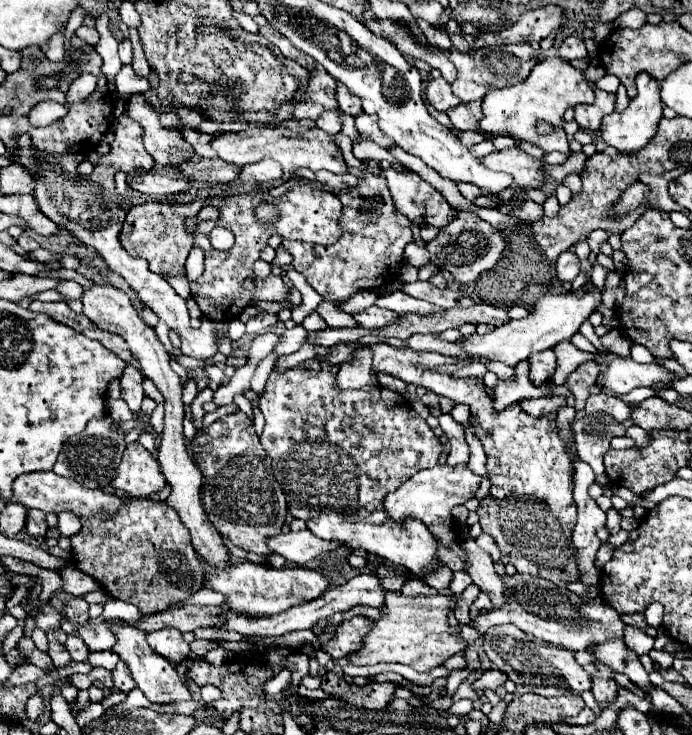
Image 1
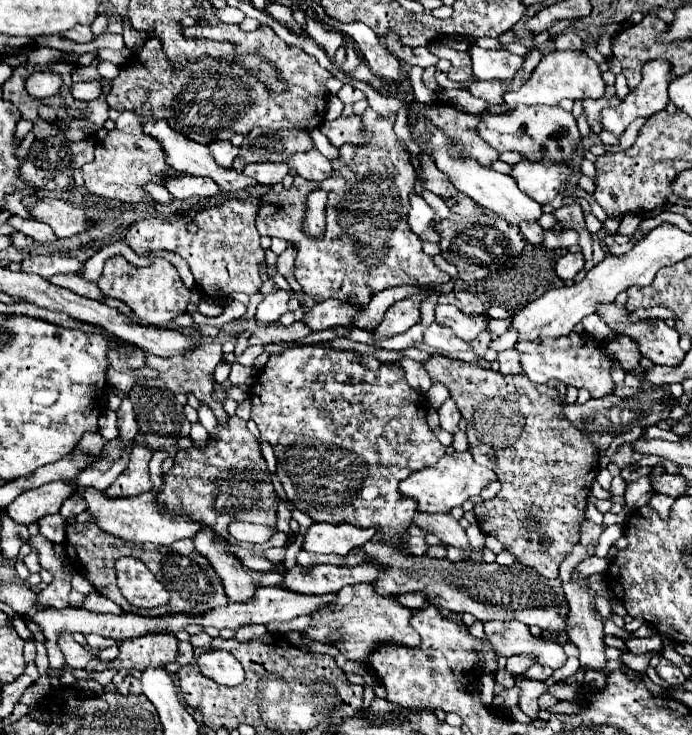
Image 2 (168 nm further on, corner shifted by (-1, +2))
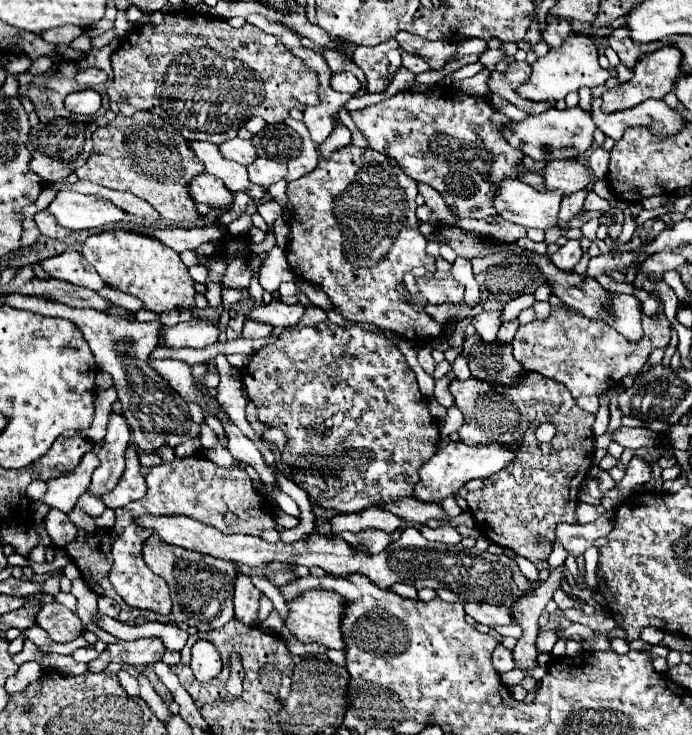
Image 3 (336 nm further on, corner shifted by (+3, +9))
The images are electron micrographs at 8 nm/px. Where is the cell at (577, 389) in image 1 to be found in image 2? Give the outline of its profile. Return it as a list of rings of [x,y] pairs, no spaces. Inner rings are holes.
[[[567,334],[555,340],[545,342],[517,342],[515,348],[521,352],[521,364],[529,380],[537,384],[545,384],[549,378],[557,378],[563,384],[571,384],[575,388],[587,388],[593,398],[601,398],[611,388],[611,364],[609,356],[601,354],[601,342],[597,342],[589,334]]]

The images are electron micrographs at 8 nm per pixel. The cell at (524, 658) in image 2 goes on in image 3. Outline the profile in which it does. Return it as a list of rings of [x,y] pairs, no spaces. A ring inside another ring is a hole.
[[[549,629],[549,631],[541,631],[537,637],[537,651],[539,653],[549,653],[553,649],[553,645],[559,639],[559,631],[561,629]]]

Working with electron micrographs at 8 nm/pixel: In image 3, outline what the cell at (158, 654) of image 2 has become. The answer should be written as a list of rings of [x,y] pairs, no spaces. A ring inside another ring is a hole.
[[[137,639],[137,641],[119,641],[115,645],[109,645],[105,649],[105,653],[99,655],[99,663],[91,661],[87,667],[91,673],[95,673],[97,669],[103,669],[101,663],[109,663],[109,661],[117,661],[123,665],[151,665],[161,661],[165,653],[165,647],[161,643],[161,639]]]

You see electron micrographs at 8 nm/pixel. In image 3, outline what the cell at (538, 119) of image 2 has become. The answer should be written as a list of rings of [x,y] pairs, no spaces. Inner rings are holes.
[[[573,107],[573,109],[549,109],[541,115],[529,115],[525,121],[517,121],[507,125],[501,133],[503,137],[517,149],[521,149],[525,155],[533,157],[535,161],[547,159],[571,159],[577,155],[583,155],[593,141],[593,131],[595,131],[595,123],[591,119],[589,111],[583,111],[581,107]]]

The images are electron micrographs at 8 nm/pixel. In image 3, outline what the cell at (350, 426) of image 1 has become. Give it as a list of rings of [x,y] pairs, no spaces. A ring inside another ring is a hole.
[[[323,321],[323,323],[317,323],[313,327],[297,325],[297,327],[285,329],[275,343],[265,345],[257,353],[253,353],[251,361],[241,369],[241,379],[243,379],[243,385],[247,389],[249,399],[255,403],[255,407],[259,411],[259,419],[263,423],[271,425],[271,427],[279,427],[289,437],[289,443],[287,443],[285,453],[281,457],[283,457],[285,463],[289,463],[293,467],[293,481],[309,497],[313,497],[319,507],[337,509],[337,511],[343,511],[343,513],[357,513],[361,509],[381,505],[387,499],[401,499],[405,495],[413,495],[413,487],[419,479],[419,475],[417,475],[419,467],[423,463],[427,463],[437,449],[437,441],[439,441],[439,429],[437,427],[439,427],[439,423],[431,417],[431,413],[427,409],[427,399],[421,395],[421,391],[417,387],[415,373],[407,367],[405,357],[381,331],[373,333],[373,331],[359,327],[357,323],[335,325],[331,321]]]

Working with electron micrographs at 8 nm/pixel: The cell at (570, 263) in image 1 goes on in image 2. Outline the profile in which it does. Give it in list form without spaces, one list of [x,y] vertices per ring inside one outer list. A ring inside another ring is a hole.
[[[567,252],[565,256],[561,256],[555,264],[555,272],[561,280],[567,280],[567,278],[575,278],[575,274],[583,268],[583,254],[571,254]]]

